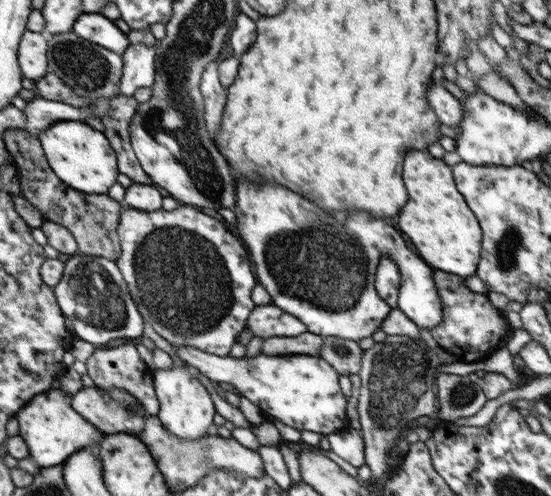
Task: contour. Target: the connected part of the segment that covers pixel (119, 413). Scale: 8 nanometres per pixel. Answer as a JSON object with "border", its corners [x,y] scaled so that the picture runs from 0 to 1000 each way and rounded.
{"border":[[[151,778],[143,790],[131,796],[132,821],[156,847],[162,847],[176,865],[192,877],[205,873],[230,873],[250,879],[263,861],[270,837],[261,817],[234,788],[227,784],[183,784]]]}

